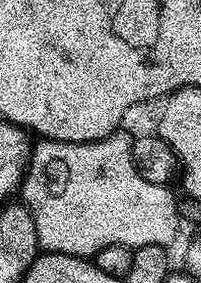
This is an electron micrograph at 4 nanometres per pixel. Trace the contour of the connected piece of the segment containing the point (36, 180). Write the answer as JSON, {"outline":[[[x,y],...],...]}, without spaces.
{"outline":[[[119,129],[91,143],[42,139],[33,144],[30,166],[26,169],[26,177],[20,188],[20,199],[32,213],[38,246],[43,252],[93,257],[100,253],[100,249],[108,249],[108,245],[132,248],[144,245],[171,246],[170,242],[178,235],[178,207],[174,204],[174,195],[169,186],[152,185],[152,181],[144,181],[144,177],[140,177],[132,161],[134,139],[124,132]]]}

